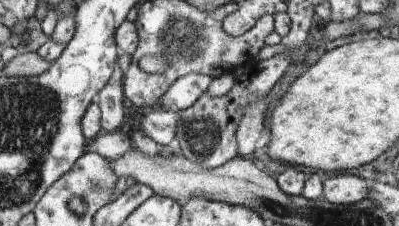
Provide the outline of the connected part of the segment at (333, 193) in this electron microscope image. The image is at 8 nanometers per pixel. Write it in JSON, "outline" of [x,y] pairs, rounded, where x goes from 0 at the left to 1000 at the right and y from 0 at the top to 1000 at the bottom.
{"outline":[[[832,774],[810,801],[810,872],[832,903],[890,903],[922,872],[922,827],[907,783]]]}

